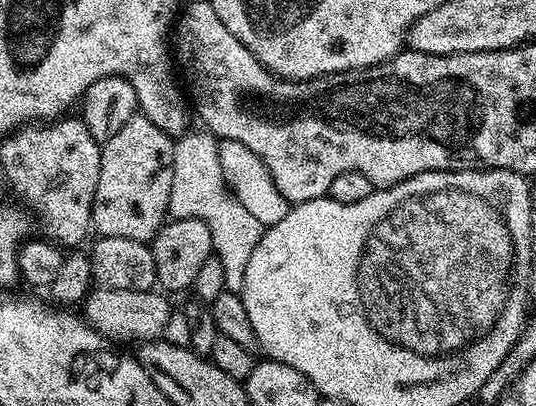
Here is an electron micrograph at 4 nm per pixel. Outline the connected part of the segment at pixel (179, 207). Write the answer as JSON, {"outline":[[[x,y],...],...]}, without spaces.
{"outline":[[[188,137],[182,140],[180,147],[174,151],[169,216],[191,217],[208,223],[208,231],[212,231],[214,244],[213,256],[218,257],[224,267],[225,292],[241,294],[244,267],[248,267],[248,259],[252,259],[252,251],[256,251],[256,243],[260,243],[264,227],[260,219],[254,218],[224,183],[217,142],[188,140]]]}

